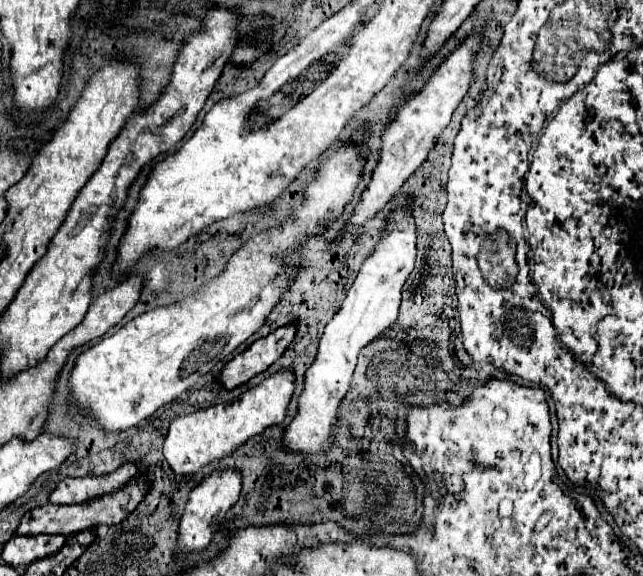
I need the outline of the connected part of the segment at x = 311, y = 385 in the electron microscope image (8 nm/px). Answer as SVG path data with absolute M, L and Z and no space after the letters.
M408 205L392 211L388 217L388 233L382 235L380 243L372 255L364 261L354 285L348 289L348 295L340 311L326 325L324 335L318 345L318 355L308 367L304 377L304 389L298 397L298 413L292 423L282 433L282 449L292 453L320 453L330 443L332 425L342 399L346 397L356 367L356 359L362 347L382 337L396 319L400 309L400 291L408 275L414 269L416 259L416 225L408 213Z

